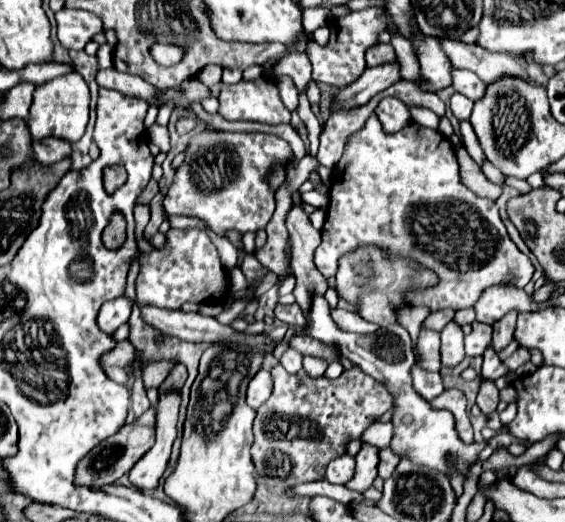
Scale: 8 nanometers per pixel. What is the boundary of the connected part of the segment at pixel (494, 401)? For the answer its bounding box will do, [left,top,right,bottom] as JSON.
[476,381,500,415]

